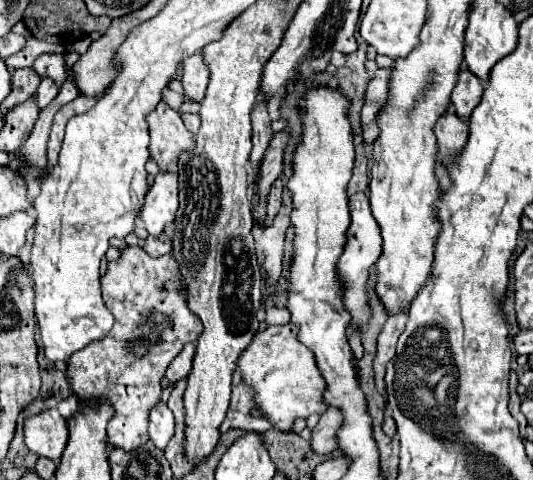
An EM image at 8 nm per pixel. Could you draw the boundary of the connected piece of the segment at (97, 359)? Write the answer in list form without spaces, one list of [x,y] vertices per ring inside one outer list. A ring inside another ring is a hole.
[[[124,248],[122,258],[118,262],[110,262],[106,274],[100,280],[102,298],[108,310],[114,314],[114,326],[104,340],[96,344],[88,344],[88,348],[74,352],[68,360],[66,378],[68,384],[78,398],[78,406],[94,408],[100,400],[108,400],[114,410],[112,420],[108,422],[108,444],[120,448],[124,452],[132,452],[148,442],[148,414],[160,404],[162,394],[162,378],[168,364],[182,352],[188,342],[198,340],[200,336],[200,318],[190,312],[188,298],[184,296],[184,278],[180,276],[180,268],[174,256],[166,254],[160,258],[148,256],[142,248]]]

